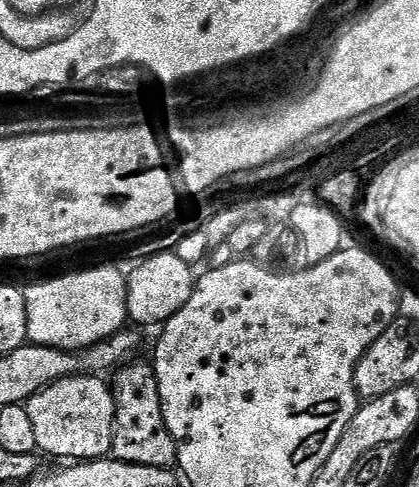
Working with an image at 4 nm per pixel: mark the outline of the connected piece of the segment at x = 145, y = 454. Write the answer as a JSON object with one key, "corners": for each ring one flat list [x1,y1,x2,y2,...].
{"corners":[[132,362,114,373,109,387,115,399,115,421,110,455,116,460,137,466,171,468,176,463,175,440,163,421,161,394,155,369,150,363]]}

